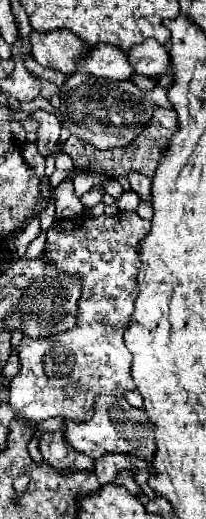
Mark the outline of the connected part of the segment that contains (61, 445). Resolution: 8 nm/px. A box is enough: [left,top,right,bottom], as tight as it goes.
[39,431,93,473]

